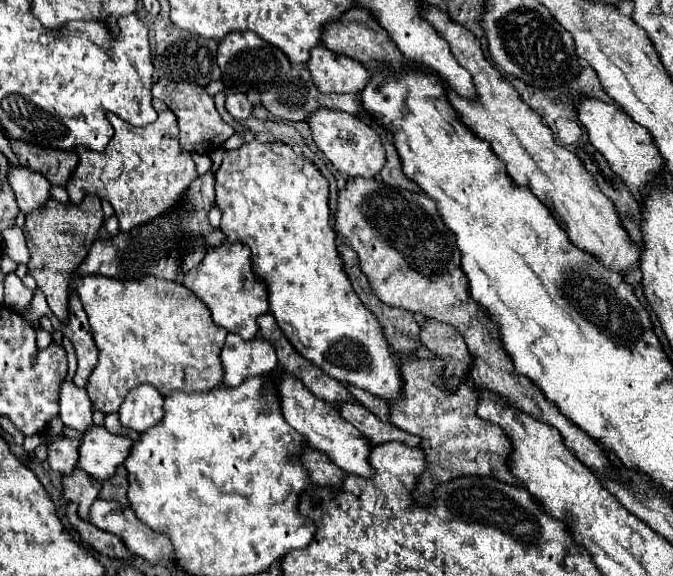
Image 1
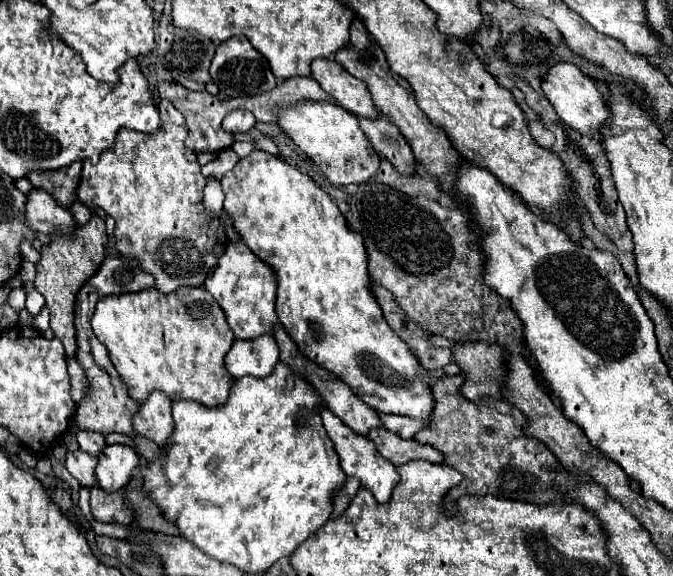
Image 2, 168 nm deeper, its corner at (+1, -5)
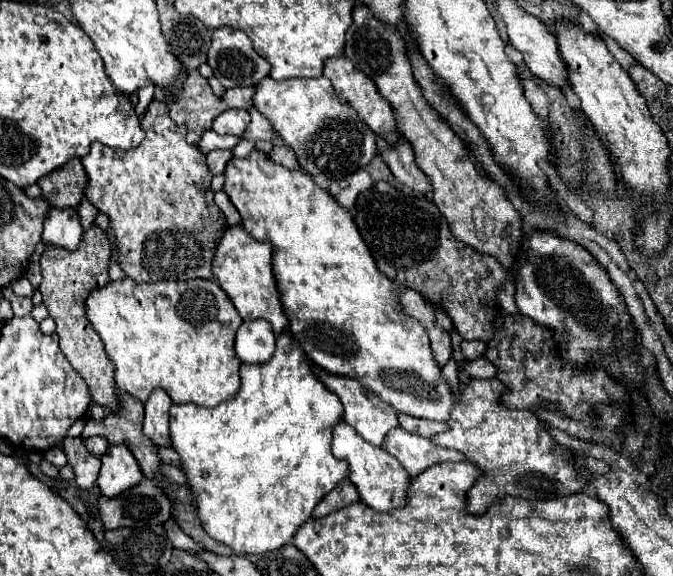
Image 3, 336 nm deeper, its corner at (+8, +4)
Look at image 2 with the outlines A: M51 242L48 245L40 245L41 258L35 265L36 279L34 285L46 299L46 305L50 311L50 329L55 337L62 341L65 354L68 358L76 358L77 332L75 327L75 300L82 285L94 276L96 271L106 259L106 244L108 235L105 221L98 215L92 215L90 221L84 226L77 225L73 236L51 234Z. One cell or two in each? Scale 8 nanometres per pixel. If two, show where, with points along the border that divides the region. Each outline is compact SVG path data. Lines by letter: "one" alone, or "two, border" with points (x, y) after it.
A: one

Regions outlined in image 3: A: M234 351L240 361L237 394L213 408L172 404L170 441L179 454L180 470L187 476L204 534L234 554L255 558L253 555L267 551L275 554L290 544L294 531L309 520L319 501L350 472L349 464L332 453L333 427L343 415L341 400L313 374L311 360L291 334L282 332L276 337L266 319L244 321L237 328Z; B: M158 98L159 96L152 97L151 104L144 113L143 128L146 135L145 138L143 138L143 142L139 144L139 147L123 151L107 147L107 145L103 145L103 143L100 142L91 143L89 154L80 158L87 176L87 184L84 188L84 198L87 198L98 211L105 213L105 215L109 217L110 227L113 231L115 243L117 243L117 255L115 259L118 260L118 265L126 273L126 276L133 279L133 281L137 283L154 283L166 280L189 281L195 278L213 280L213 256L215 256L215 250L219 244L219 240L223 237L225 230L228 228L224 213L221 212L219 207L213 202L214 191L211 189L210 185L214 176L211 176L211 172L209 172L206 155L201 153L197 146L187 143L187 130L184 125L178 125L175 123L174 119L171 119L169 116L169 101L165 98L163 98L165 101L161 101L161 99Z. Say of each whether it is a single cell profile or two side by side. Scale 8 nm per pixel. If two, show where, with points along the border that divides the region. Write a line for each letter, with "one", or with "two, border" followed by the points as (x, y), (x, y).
A: two, border (277, 337), (275, 339), (274, 351), (265, 362), (240, 364)
B: one

